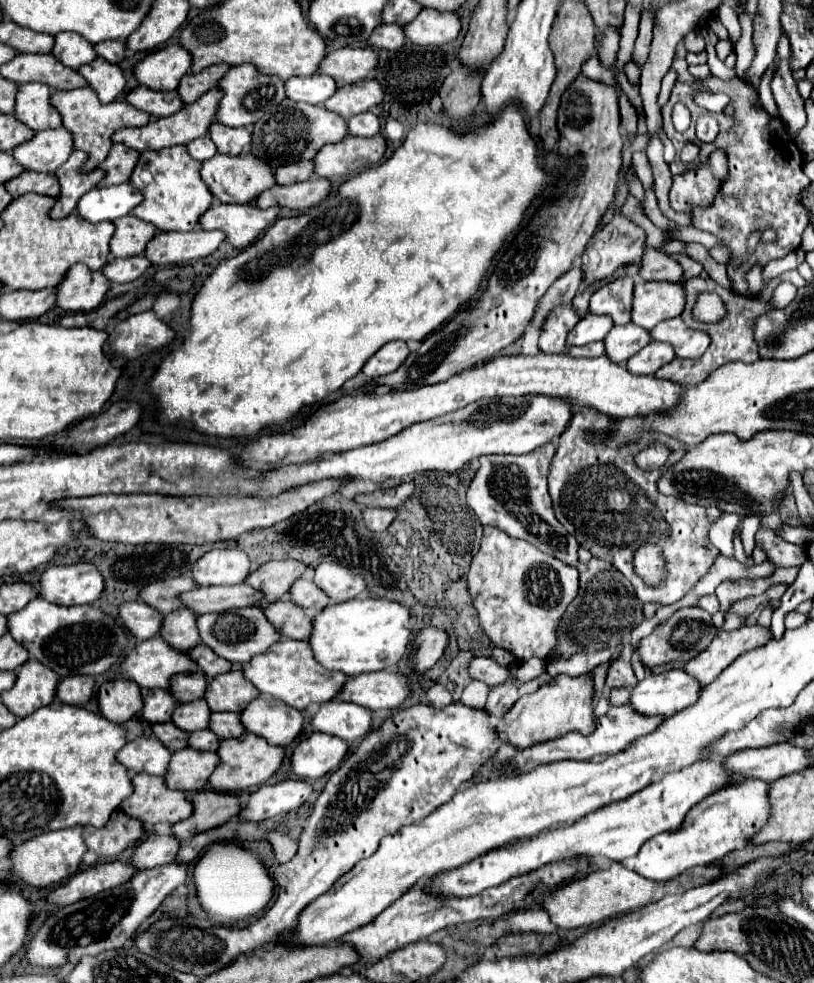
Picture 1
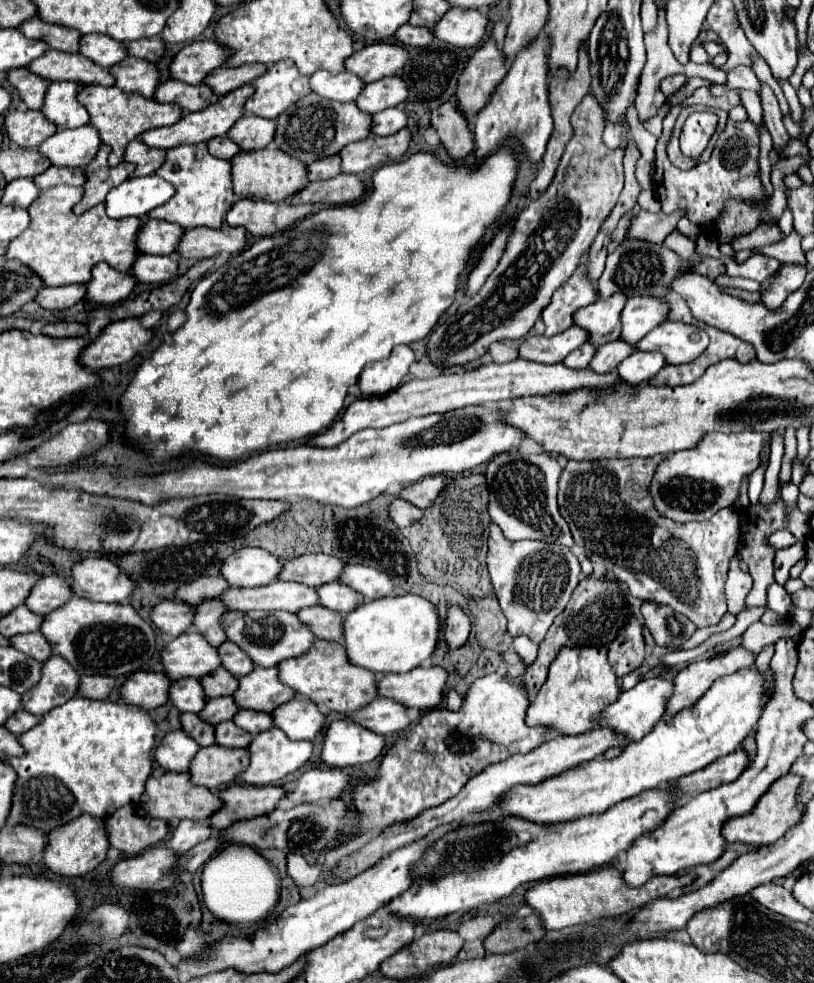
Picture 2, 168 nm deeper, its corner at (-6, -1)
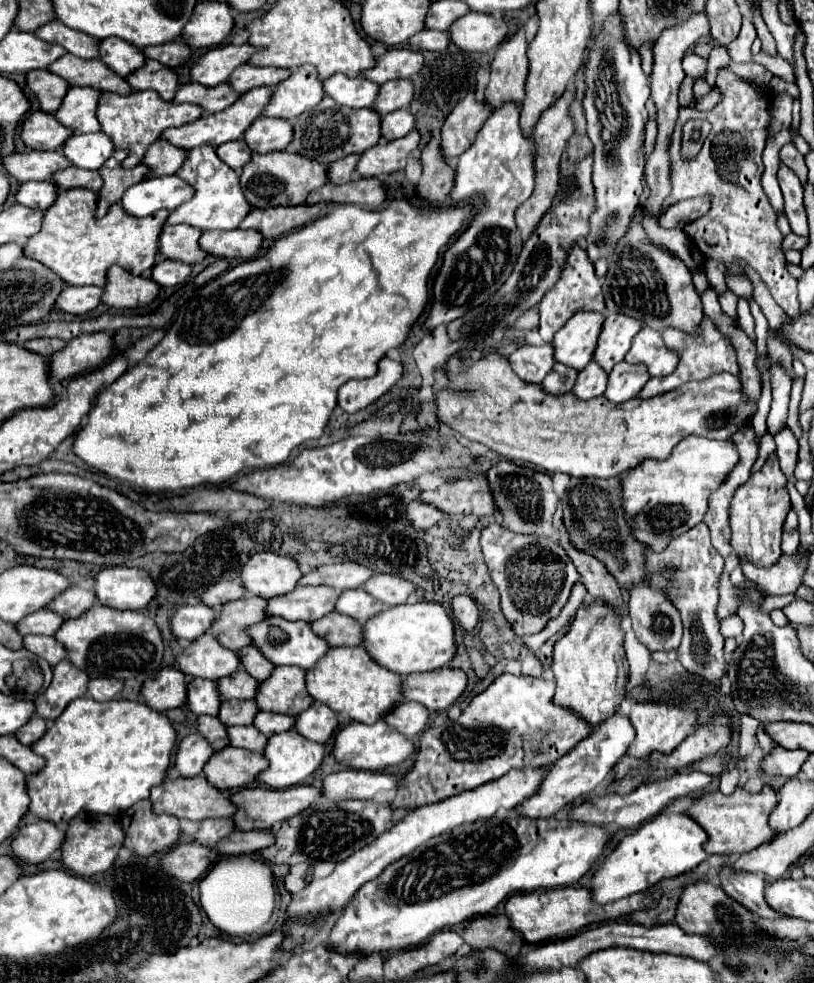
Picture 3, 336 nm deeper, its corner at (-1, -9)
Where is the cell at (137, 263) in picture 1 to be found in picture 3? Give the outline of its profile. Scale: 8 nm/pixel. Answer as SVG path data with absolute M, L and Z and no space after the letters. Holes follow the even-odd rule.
M160 260L158 264L154 264L150 278L152 278L158 286L166 288L166 286L182 284L188 276L190 276L190 266L188 266L188 264L172 262L172 260Z

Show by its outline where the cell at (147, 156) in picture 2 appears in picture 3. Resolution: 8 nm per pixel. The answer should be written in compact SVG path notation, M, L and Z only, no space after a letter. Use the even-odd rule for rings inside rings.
M156 140L152 146L148 146L148 150L146 150L144 158L142 158L142 164L150 168L146 178L174 174L182 166L184 158L186 158L186 150L170 146L168 142Z

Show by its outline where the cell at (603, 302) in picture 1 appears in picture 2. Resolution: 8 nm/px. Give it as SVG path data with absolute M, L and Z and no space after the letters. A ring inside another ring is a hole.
M621 292L613 294L611 298L601 298L591 306L583 306L575 312L575 326L587 330L589 338L587 342L595 348L613 342L619 338L619 322L621 322L621 310L627 302L627 296Z

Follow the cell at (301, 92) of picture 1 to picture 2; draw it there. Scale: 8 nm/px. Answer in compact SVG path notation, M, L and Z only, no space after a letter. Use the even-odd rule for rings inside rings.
M319 70L311 76L313 92L317 92L323 98L339 100L339 102L355 102L363 86L365 86L363 80L351 72L329 74L327 70Z

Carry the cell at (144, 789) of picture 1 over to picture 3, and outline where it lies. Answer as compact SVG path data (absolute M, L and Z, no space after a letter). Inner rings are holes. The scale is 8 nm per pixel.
M202 774L194 778L174 778L174 780L166 778L166 782L150 790L150 802L152 802L154 814L170 814L170 816L188 818L194 822L200 822L206 818L228 818L234 814L234 806L230 798L222 796L220 790L210 786Z

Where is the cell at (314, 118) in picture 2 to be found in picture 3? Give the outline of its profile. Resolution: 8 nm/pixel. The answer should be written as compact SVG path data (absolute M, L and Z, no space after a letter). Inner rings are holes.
M322 98L318 106L304 110L298 118L292 120L292 128L294 128L294 138L288 150L322 164L336 162L338 158L350 154L360 154L376 146L380 140L380 116L374 114L374 110L370 108L350 110L346 106L338 106L332 98Z

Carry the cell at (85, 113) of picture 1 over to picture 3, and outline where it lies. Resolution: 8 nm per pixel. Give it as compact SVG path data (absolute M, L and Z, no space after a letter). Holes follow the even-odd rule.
M152 90L132 92L128 96L102 92L98 98L98 108L96 108L96 118L102 126L102 132L112 140L114 148L116 150L128 150L128 156L122 162L122 168L138 166L142 160L142 154L146 152L146 146L150 146L150 142L158 140L158 134L162 130L194 122L196 118L200 118L200 114L202 114L202 108L198 108L194 104L162 102L158 98L158 94L154 94Z

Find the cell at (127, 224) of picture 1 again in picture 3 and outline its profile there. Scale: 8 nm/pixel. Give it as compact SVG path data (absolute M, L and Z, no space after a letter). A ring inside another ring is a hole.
M164 226L158 236L158 254L164 260L182 260L188 264L202 262L206 254L198 248L198 238L200 230L194 230L192 226Z

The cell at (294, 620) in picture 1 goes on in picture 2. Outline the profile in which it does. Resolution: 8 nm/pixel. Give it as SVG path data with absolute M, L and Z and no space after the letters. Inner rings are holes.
M313 606L297 612L297 616L311 628L317 638L343 642L343 616L339 616L339 612L323 606Z

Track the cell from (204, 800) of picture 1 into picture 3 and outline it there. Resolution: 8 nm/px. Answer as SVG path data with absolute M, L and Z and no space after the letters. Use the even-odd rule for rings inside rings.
M294 786L286 790L270 790L270 788L244 788L232 794L232 804L236 806L236 814L232 816L232 822L236 830L270 830L280 826L286 818L292 818L306 806L310 806L316 798L320 798L318 788L312 786Z

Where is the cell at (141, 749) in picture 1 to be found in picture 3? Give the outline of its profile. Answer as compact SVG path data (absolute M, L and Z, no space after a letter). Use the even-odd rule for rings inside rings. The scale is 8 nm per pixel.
M190 734L182 738L176 750L174 768L180 772L180 776L198 776L212 754L214 750L210 750L210 744L200 734Z

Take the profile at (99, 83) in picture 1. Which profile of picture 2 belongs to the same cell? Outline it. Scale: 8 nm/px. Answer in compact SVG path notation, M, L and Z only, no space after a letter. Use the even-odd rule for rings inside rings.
M127 58L121 64L111 66L111 74L115 76L117 84L123 92L141 92L145 98L151 98L159 86L159 68L153 62Z

